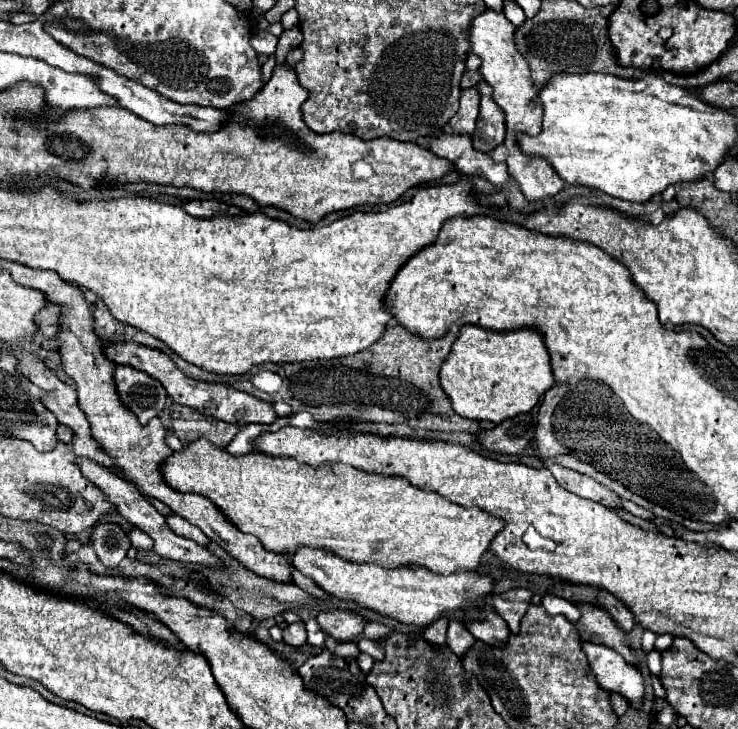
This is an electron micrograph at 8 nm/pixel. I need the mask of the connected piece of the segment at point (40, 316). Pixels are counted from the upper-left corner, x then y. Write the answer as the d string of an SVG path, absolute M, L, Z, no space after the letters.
M49 304L41 312L37 312L37 332L43 338L53 338L59 332L59 308L57 304Z

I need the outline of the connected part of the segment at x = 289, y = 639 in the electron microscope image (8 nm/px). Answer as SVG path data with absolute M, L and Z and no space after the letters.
M293 622L283 630L283 642L291 644L291 646L301 646L307 640L307 632L305 632L305 624L303 622Z

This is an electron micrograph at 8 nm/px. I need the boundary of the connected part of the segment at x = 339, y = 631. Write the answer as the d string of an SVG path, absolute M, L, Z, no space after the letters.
M325 610L325 612L317 614L317 624L327 636L345 642L345 640L355 638L363 630L365 620L361 616L357 616L355 612Z

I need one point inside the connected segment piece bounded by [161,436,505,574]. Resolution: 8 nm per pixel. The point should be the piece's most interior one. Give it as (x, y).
(361, 517)

